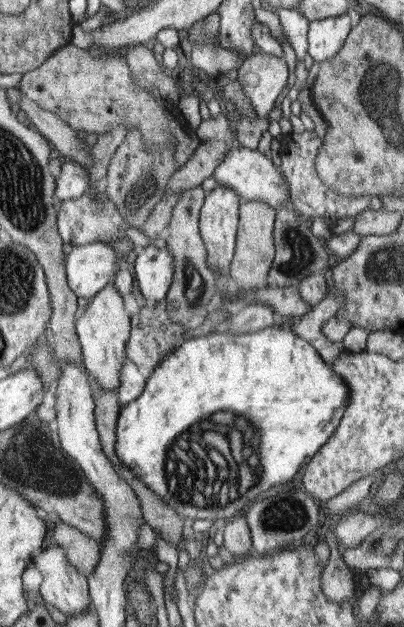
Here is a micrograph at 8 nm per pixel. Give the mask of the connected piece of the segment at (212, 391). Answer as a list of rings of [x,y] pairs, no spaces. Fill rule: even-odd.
[[[270,326],[254,333],[229,333],[228,331],[221,333],[216,330],[209,335],[196,338],[188,335],[182,345],[164,357],[154,368],[151,376],[145,381],[143,392],[136,399],[121,407],[115,429],[114,451],[119,461],[143,485],[159,495],[182,518],[204,519],[211,523],[215,520],[227,521],[243,514],[246,509],[244,505],[258,497],[262,491],[268,491],[270,487],[280,485],[280,483],[288,483],[300,469],[305,467],[335,432],[345,412],[348,396],[347,385],[343,379],[320,357],[312,345],[298,337],[292,330],[286,331]],[[232,441],[238,441],[238,463],[232,459],[232,451],[230,451]],[[212,447],[216,447],[216,463],[212,463],[208,457],[208,451],[212,451]],[[204,475],[206,475],[206,495],[210,495],[210,505],[208,505],[208,499],[204,505]]]

